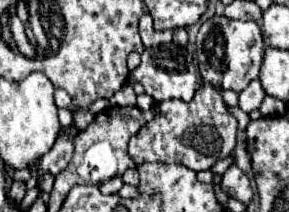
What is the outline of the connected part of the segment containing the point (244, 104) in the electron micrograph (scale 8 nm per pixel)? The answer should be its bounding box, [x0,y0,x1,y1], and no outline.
[239,80,265,114]

